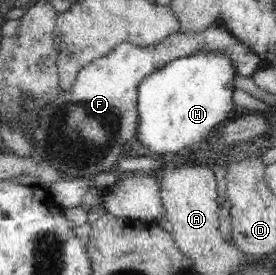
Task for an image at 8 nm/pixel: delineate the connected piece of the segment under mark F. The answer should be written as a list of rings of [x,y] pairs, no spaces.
[[[213,25],[191,35],[178,31],[163,43],[148,49],[121,43],[105,57],[81,67],[68,90],[60,89],[57,96],[36,111],[36,123],[20,128],[34,155],[45,160],[45,164],[53,165],[61,180],[94,178],[103,171],[115,169],[125,143],[134,137],[137,85],[170,61],[195,53],[209,55],[213,51],[224,55],[232,63],[234,71],[243,77],[252,77],[259,70],[254,53],[233,39],[221,25]]]

